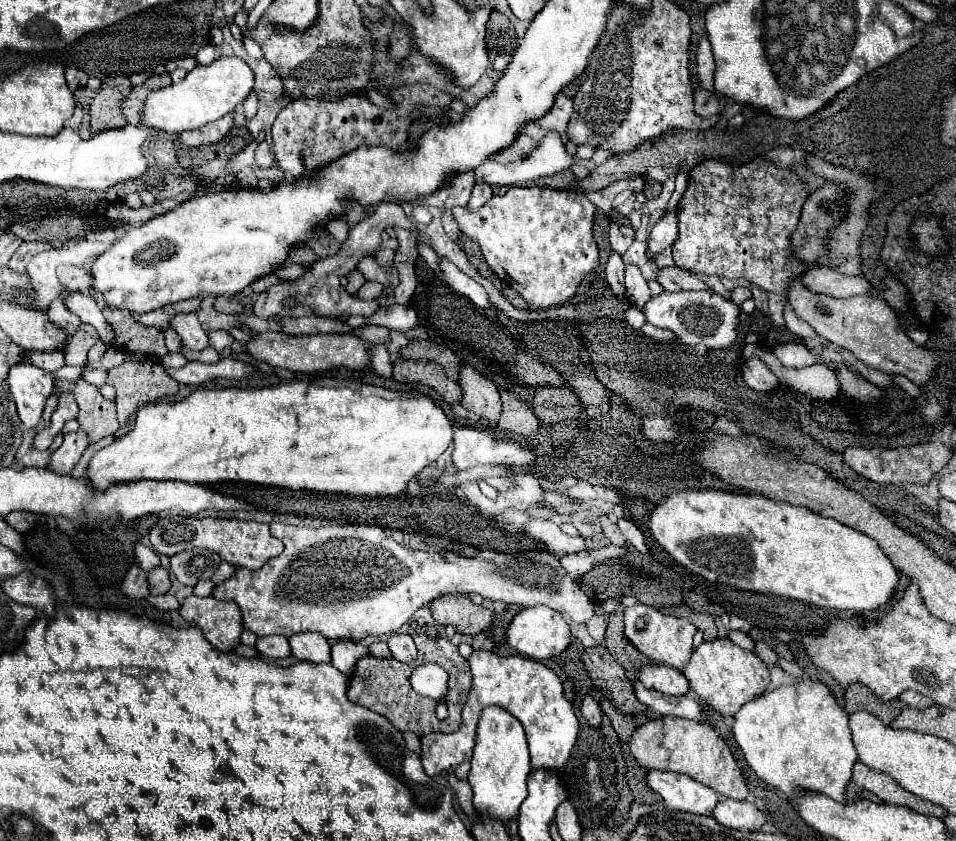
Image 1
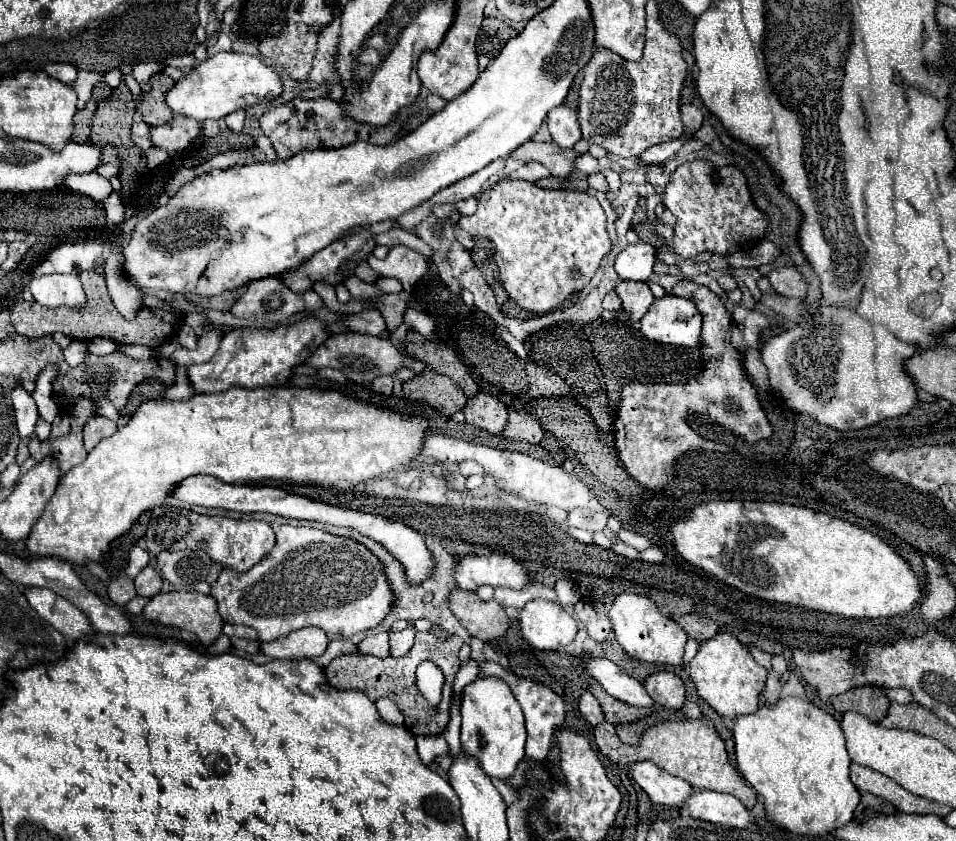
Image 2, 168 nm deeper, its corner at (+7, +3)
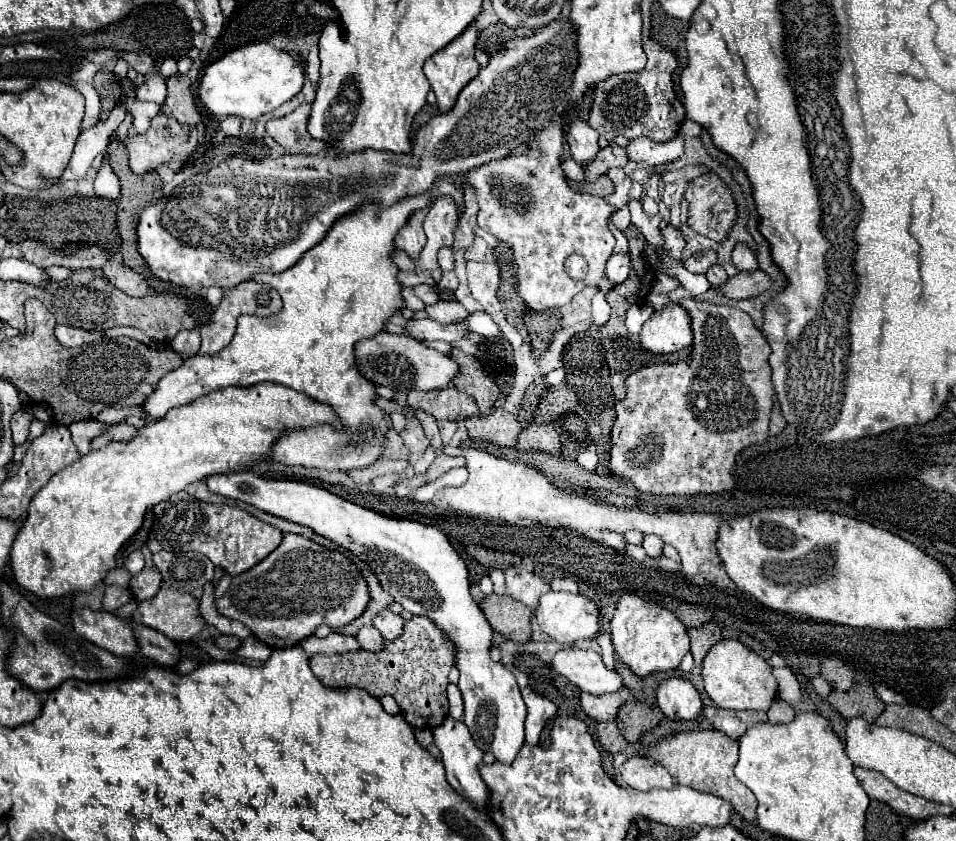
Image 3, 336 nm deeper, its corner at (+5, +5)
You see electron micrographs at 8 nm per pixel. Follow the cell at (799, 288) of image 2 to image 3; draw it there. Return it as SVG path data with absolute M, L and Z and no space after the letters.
M753 270L753 272L739 272L731 276L723 286L713 286L713 290L721 292L723 296L731 300L745 300L745 298L761 294L769 286L771 282L767 274L763 274L761 270Z

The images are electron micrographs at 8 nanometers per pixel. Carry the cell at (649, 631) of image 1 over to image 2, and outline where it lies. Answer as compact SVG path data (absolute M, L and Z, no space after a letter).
M623 592L615 598L609 618L615 630L617 642L631 658L645 660L651 664L669 664L669 666L683 664L683 648L687 642L687 632L683 632L683 628L677 626L671 618L663 616L649 598Z

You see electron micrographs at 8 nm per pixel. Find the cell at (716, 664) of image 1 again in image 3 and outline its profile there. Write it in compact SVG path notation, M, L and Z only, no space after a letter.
M739 640L717 642L703 660L701 676L703 676L709 698L719 708L767 712L771 704L777 700L777 680L773 676L771 666L753 650L745 648Z

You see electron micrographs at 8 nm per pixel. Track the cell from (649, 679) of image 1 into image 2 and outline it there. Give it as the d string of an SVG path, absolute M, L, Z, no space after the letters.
M655 672L645 680L645 690L663 708L679 710L685 702L685 686L673 672Z

